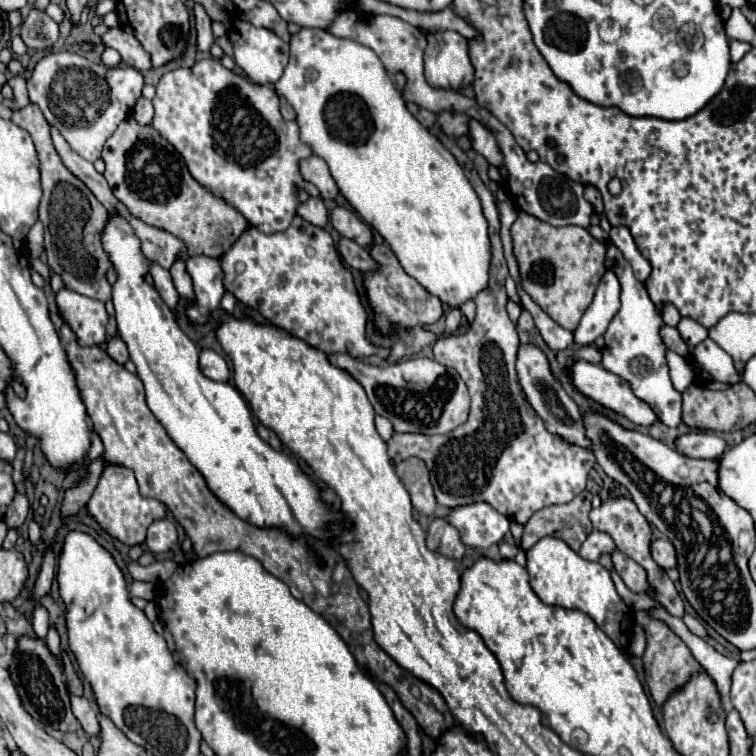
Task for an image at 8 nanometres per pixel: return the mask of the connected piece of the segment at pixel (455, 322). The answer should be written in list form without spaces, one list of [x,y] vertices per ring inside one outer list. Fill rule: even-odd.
[[[451,310],[445,316],[445,334],[453,334],[459,328],[459,320],[461,320],[461,310]]]

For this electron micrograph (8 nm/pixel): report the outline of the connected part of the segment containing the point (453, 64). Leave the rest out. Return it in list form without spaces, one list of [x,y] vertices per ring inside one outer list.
[[[453,32],[427,34],[425,78],[435,88],[459,90],[473,82],[475,68],[469,60],[469,42]]]

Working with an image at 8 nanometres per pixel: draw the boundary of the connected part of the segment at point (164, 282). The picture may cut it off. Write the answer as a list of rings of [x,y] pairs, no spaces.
[[[151,264],[151,276],[153,276],[153,284],[157,288],[157,292],[161,294],[161,298],[165,300],[165,304],[175,310],[177,302],[179,302],[179,294],[177,294],[177,288],[173,284],[173,276],[169,270],[161,268],[159,264]]]

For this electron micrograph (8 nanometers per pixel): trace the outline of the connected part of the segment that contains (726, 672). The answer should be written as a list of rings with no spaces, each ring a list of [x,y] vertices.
[[[649,608],[647,610],[651,618],[657,618],[661,622],[665,622],[691,650],[691,654],[695,656],[695,660],[703,666],[703,670],[713,678],[713,682],[717,684],[721,696],[727,696],[729,694],[729,688],[731,688],[731,672],[735,670],[737,666],[737,660],[733,658],[727,658],[727,656],[721,656],[715,648],[711,648],[703,638],[691,634],[687,630],[687,626],[683,624],[681,618],[677,616],[671,616],[667,614],[663,608]]]

